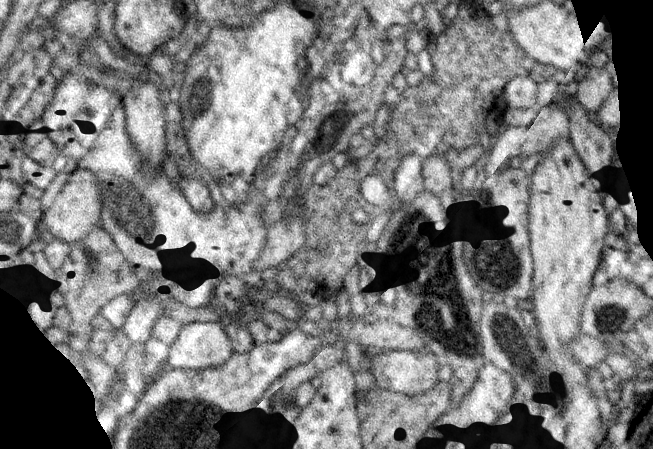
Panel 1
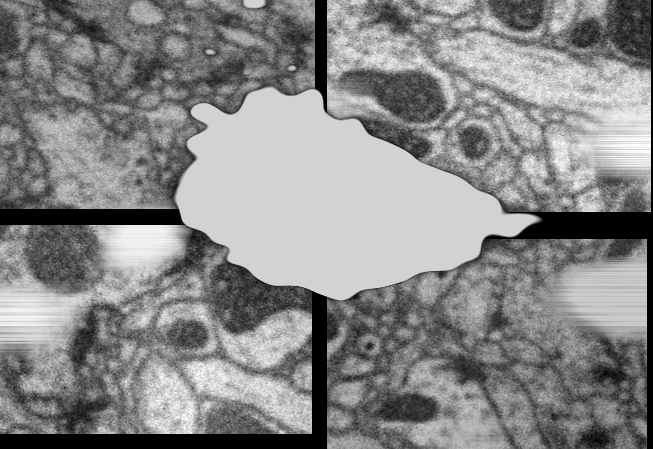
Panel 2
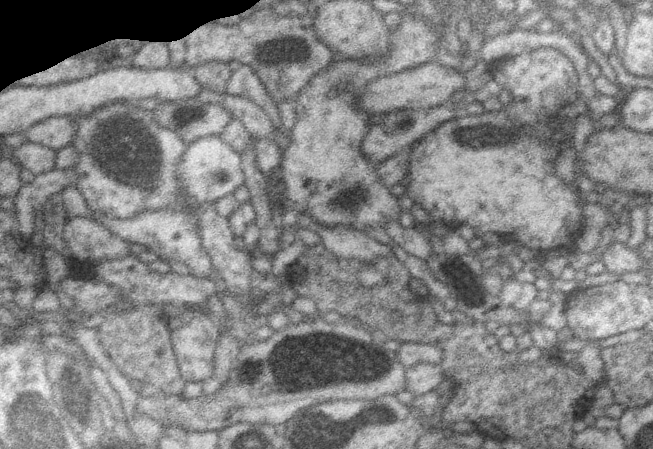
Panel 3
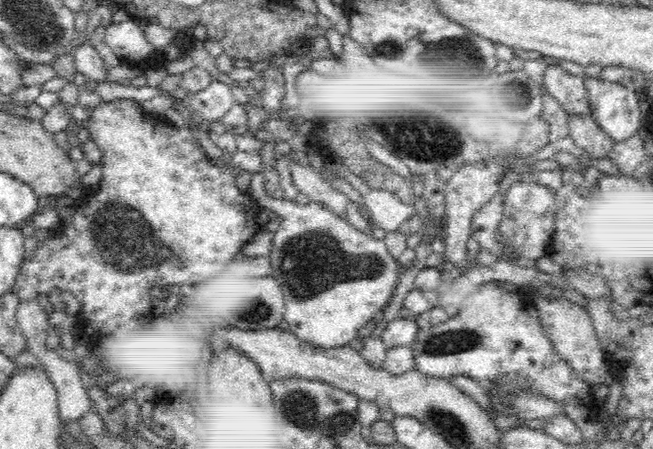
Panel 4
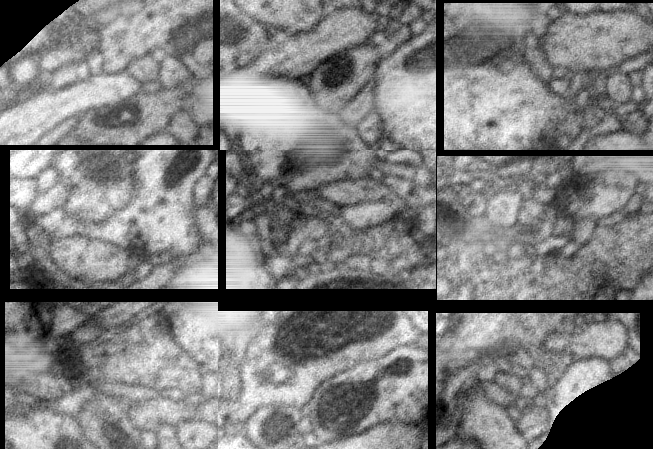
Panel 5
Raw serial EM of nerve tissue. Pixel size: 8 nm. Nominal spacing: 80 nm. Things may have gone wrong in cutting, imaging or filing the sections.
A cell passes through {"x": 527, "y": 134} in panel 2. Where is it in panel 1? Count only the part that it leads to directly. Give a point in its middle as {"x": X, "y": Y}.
{"x": 495, "y": 392}

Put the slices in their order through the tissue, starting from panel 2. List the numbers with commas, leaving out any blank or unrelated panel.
2, 4, 5, 3, 1

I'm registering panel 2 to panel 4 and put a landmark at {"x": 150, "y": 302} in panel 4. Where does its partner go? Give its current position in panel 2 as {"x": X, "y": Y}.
{"x": 83, "y": 317}

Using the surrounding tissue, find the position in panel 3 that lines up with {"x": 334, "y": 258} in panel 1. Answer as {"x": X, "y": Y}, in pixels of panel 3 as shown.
{"x": 326, "y": 287}

